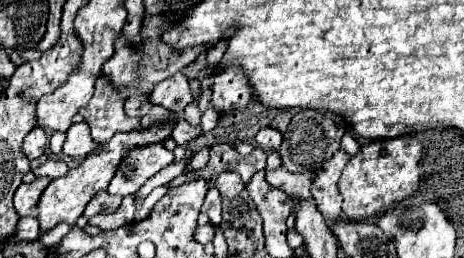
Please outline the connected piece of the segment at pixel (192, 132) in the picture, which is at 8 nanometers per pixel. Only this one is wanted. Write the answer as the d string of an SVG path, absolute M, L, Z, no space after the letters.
M183 120L183 122L177 122L177 126L175 126L175 132L171 134L171 138L173 138L177 144L185 146L185 144L189 144L191 140L199 138L201 134L203 134L201 126L191 126L187 120Z

